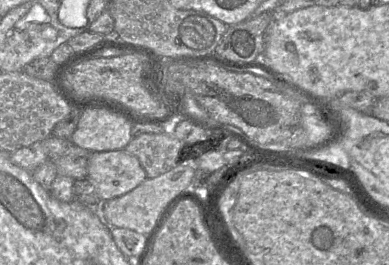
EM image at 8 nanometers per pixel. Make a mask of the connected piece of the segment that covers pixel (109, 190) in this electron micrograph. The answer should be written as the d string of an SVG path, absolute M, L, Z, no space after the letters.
M125 149L90 152L87 178L102 201L120 197L147 178L139 160Z

